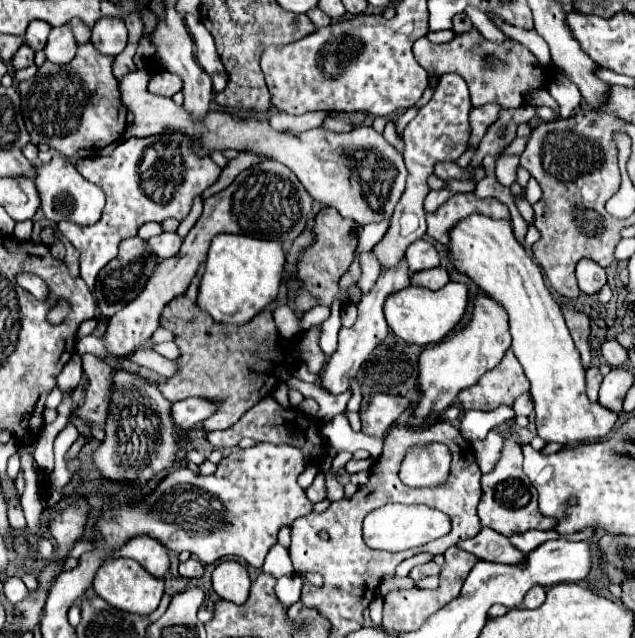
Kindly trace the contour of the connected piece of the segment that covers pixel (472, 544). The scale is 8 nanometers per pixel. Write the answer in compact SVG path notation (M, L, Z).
M482 528L482 532L478 536L468 538L466 542L458 542L458 548L462 548L486 562L512 564L512 566L526 562L526 554L522 554L518 548L514 548L506 536L502 536L490 528Z

